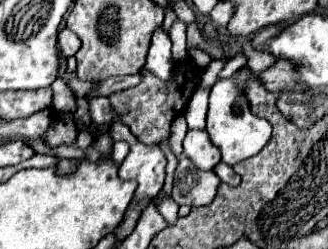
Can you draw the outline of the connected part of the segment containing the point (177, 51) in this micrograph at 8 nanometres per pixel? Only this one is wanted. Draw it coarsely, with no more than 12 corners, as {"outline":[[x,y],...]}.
{"outline":[[177,19],[169,29],[173,61],[185,59],[185,23]]}

